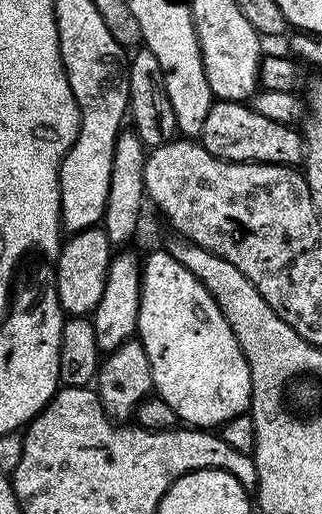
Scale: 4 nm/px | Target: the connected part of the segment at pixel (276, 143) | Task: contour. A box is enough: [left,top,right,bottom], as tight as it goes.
[201,100,305,166]

